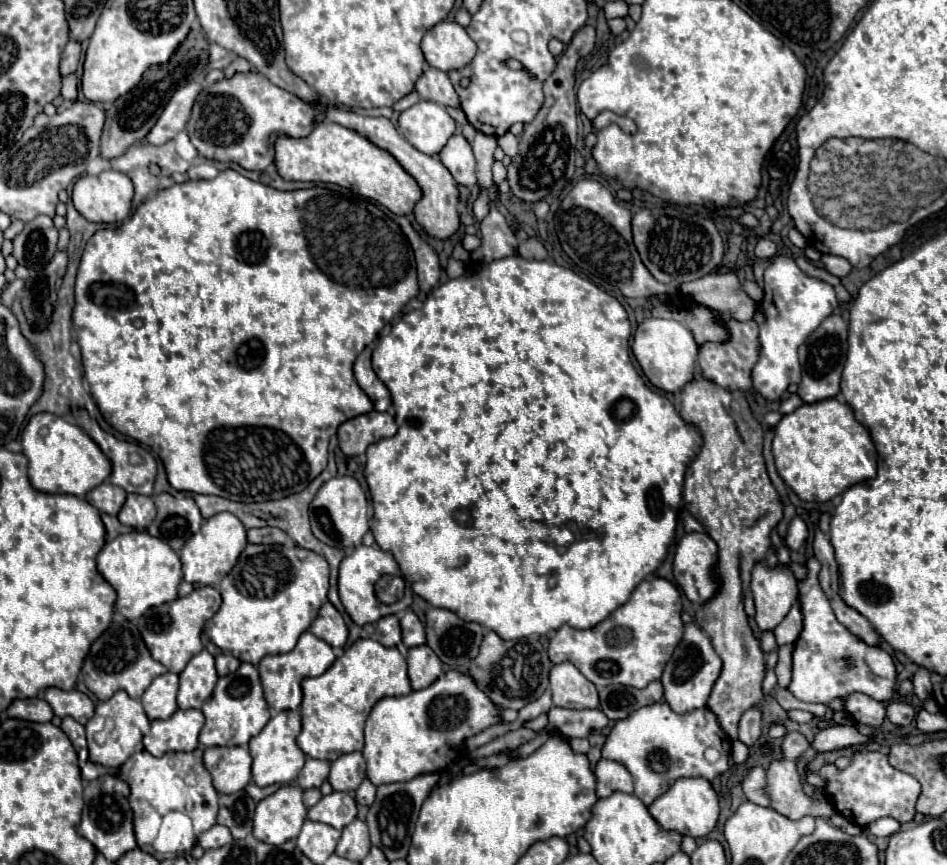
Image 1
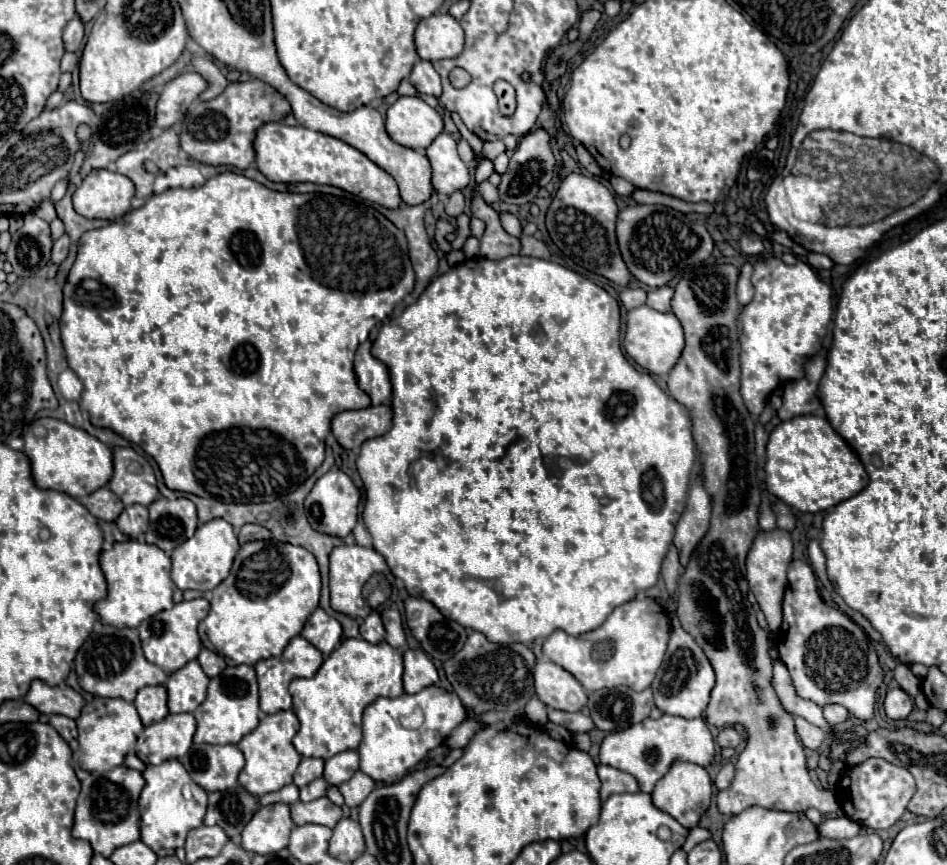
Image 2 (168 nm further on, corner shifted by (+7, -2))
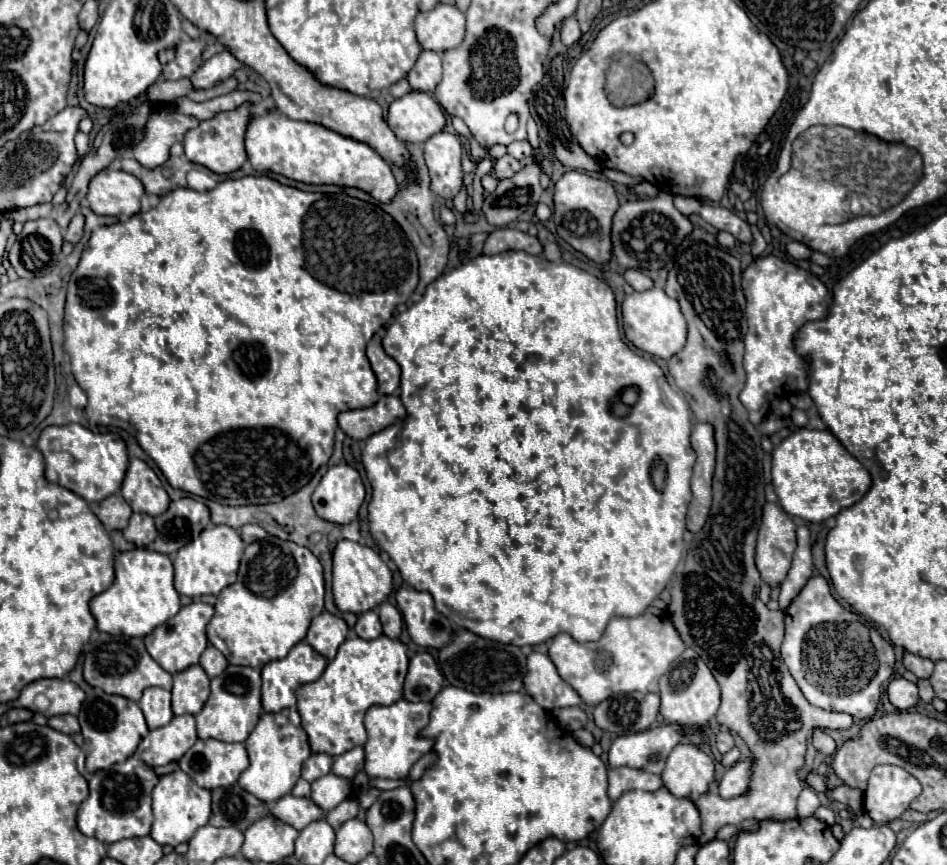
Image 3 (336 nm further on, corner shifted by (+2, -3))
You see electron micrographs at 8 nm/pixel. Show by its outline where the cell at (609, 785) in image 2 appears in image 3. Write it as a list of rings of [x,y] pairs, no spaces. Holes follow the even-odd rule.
[[[614,768],[608,770],[608,796],[610,800],[618,800],[624,792],[628,790],[646,790],[646,792],[654,792],[660,790],[664,786],[662,778],[658,774],[650,774],[644,770],[634,770],[634,768]]]

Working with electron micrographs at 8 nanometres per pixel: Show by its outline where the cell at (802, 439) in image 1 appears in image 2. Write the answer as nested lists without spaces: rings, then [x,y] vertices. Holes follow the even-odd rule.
[[[799,415],[779,423],[769,435],[765,463],[767,491],[797,511],[817,513],[829,509],[867,487],[867,479],[869,475],[861,459],[825,417]]]

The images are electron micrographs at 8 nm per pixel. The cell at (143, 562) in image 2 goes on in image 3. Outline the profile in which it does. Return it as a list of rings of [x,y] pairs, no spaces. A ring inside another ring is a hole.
[[[134,548],[122,552],[114,566],[114,584],[90,600],[90,612],[96,620],[98,632],[106,632],[110,636],[124,634],[144,638],[180,610],[180,598],[174,588],[174,568],[168,556],[148,548]]]

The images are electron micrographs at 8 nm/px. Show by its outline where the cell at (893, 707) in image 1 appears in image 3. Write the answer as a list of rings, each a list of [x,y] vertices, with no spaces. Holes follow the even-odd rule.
[[[892,678],[890,684],[888,684],[888,688],[886,688],[886,692],[888,692],[890,702],[898,710],[902,710],[902,712],[914,708],[920,702],[916,684],[910,682],[910,680],[906,680],[906,678]]]

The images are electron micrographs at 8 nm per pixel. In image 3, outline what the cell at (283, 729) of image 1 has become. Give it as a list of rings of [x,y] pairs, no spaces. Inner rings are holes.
[[[284,708],[276,714],[262,714],[258,724],[246,738],[244,746],[250,756],[250,766],[240,774],[238,784],[264,802],[274,802],[280,796],[290,794],[300,778],[304,760],[312,754],[308,736],[300,726],[300,716],[296,708]]]

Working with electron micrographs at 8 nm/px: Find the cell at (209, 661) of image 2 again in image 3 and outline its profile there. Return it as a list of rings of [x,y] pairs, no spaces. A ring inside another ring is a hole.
[[[210,644],[210,646],[202,652],[202,656],[200,656],[200,666],[204,668],[204,672],[206,672],[210,678],[214,678],[214,676],[220,676],[220,674],[226,670],[228,660],[222,656],[220,650],[216,650],[216,648]]]

